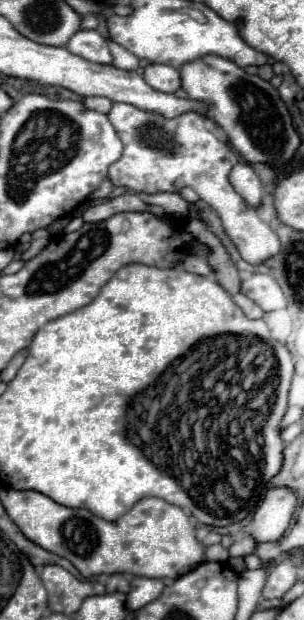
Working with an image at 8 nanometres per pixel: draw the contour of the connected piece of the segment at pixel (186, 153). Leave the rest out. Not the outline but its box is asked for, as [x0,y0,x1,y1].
[108,104,280,265]

